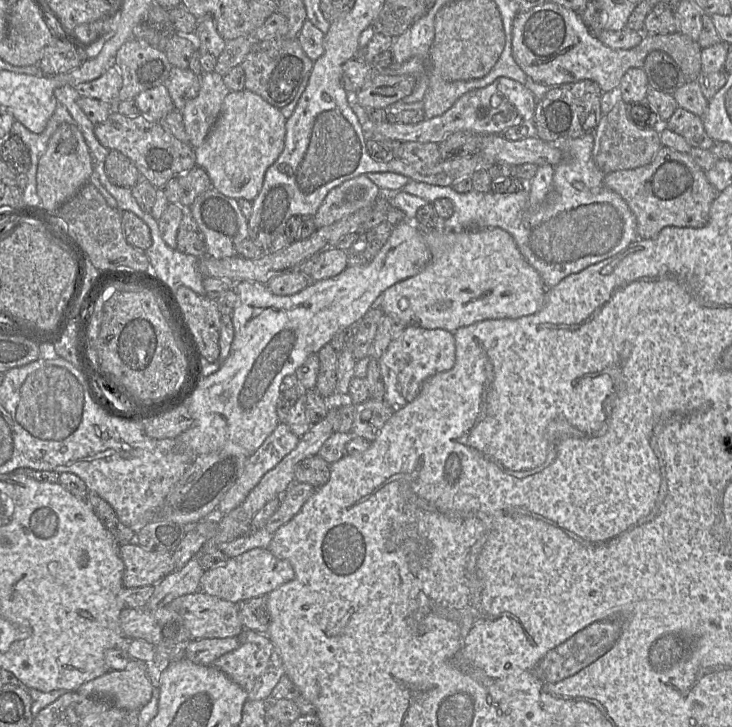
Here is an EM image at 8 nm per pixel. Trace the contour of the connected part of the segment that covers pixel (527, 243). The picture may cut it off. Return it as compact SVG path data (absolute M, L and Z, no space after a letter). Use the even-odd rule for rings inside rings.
M587 133L578 138L559 138L550 143L560 149L563 156L561 162L553 166L552 188L545 202L539 207L533 208L530 205L526 188L504 194L474 190L458 193L451 186L431 185L413 180L410 180L403 190L390 195L390 205L401 209L407 220L414 223L416 212L421 206L440 198L449 199L453 204L454 212L450 218L442 221L440 228L460 232L498 227L507 231L514 238L526 261L539 273L545 287L553 288L565 277L623 252L638 239L638 235L636 217L626 201L604 185L606 174L597 167L592 158L594 133Z

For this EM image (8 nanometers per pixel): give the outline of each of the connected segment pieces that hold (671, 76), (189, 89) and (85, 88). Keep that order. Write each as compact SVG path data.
M663 51L650 52L642 68L647 75L649 89L673 95L688 82L678 64Z
M173 66L163 85L167 88L175 109L181 111L188 101L198 95L200 76L189 68L180 69Z
M110 66L99 78L76 85L81 97L115 103L122 87L122 76L116 66Z

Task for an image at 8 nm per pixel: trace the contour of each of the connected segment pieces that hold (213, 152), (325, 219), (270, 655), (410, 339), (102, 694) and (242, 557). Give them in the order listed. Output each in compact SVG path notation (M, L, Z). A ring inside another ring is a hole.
M249 90L229 92L225 97L220 115L204 142L195 148L196 165L203 168L211 180L211 186L233 199L253 201L260 192L264 175L284 148L286 118L280 109L272 106L258 94Z
M365 174L344 181L328 192L312 217L317 229L331 225L356 211L372 207L382 192Z
M243 629L237 636L239 646L212 662L212 666L222 671L229 679L238 684L246 693L247 700L264 700L285 674L281 656L268 636L250 629Z
M411 325L397 335L388 345L385 353L378 359L385 385L384 400L394 409L401 409L413 401L419 394L423 383L430 377L450 370L456 360L454 334L444 329L425 329Z
M131 660L126 669L109 670L84 683L76 692L87 697L110 700L121 709L139 711L151 699L152 690L144 662Z
M254 548L205 571L200 581L200 590L237 604L250 598L267 596L294 577L295 571L287 560L274 556L267 548Z

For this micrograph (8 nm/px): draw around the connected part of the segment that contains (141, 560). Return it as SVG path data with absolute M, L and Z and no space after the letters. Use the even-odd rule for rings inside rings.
M132 542L120 545L119 553L125 565L125 588L155 585L175 571L173 552L150 551Z

